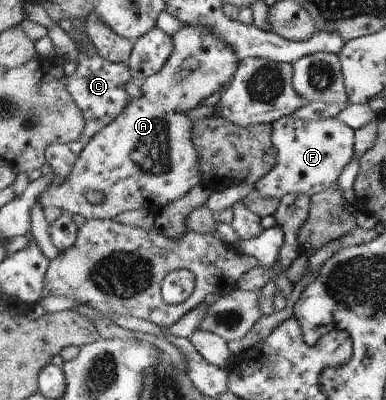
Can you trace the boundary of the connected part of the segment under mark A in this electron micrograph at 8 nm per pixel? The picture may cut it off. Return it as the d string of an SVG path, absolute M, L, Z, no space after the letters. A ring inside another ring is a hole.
M182 24L182 29L178 29L178 33L172 39L173 55L169 57L165 67L156 75L147 77L139 83L140 96L130 97L126 109L90 141L76 163L72 175L60 187L48 186L48 189L42 192L40 204L43 207L59 207L64 213L83 215L88 220L113 220L119 213L150 207L150 201L154 207L162 207L172 199L186 195L186 191L190 191L196 183L200 183L196 165L200 157L192 143L195 120L187 115L187 111L198 107L202 100L218 93L226 83L229 83L237 73L240 60L232 47L220 41L210 31L210 27ZM92 189L103 194L104 200L101 204L91 204L88 201L86 193Z

